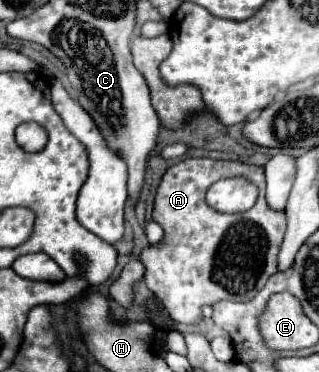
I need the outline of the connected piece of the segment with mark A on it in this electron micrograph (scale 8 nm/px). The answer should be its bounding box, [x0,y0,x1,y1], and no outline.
[140,158,286,324]

